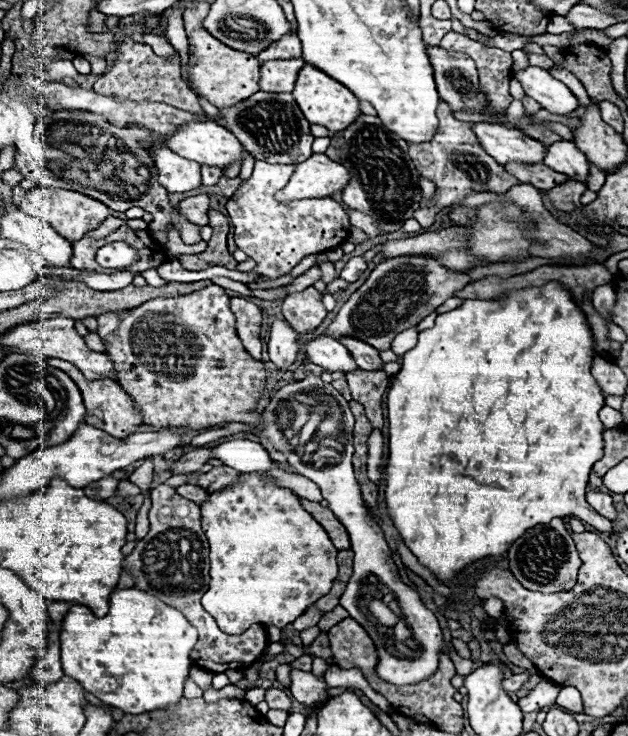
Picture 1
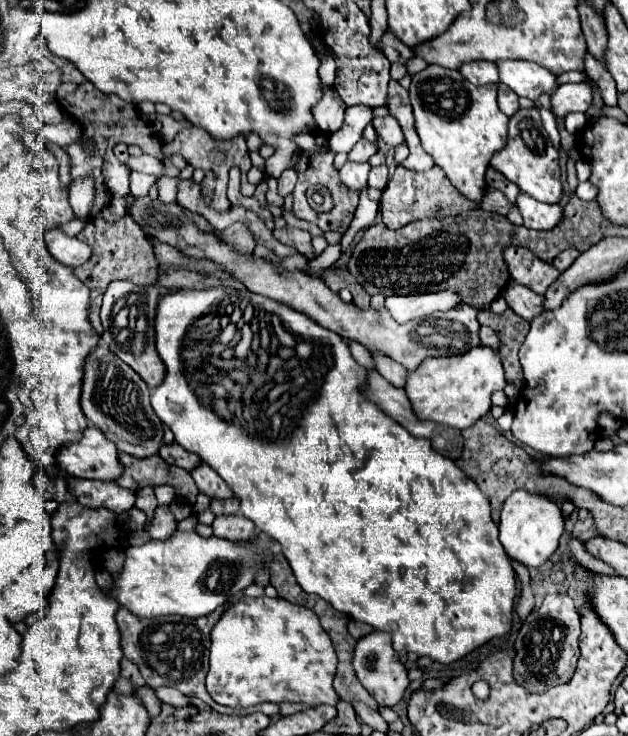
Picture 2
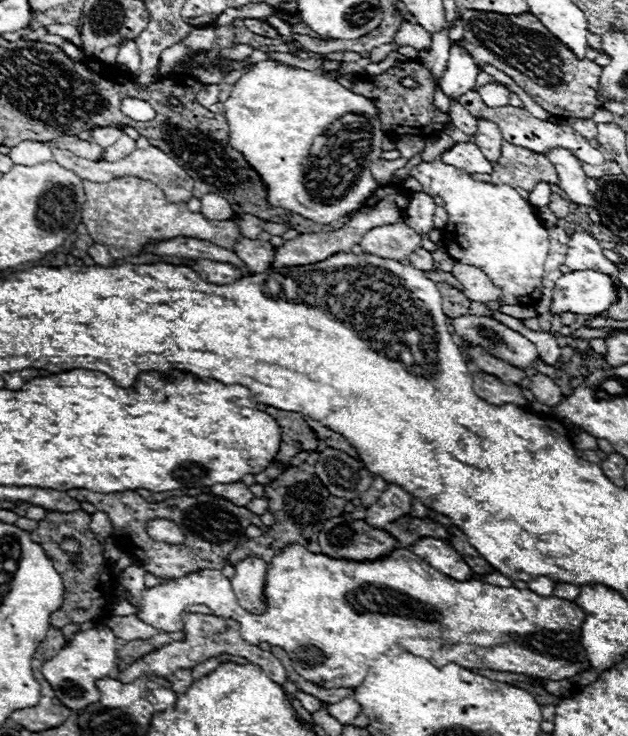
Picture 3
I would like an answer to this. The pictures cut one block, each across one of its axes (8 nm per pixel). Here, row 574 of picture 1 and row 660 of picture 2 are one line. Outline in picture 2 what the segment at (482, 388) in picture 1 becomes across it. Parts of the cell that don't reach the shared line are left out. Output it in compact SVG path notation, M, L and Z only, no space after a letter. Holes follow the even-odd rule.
M216 286L204 290L176 290L160 298L154 330L156 330L156 352L164 362L166 376L160 386L152 390L150 402L162 424L166 424L174 432L174 442L180 444L184 450L198 454L202 462L206 462L234 492L240 500L242 514L256 524L260 532L270 536L282 546L282 554L290 562L298 584L308 594L318 594L326 602L330 602L338 612L348 614L354 620L366 622L376 630L388 632L392 638L392 646L396 652L416 652L420 656L430 656L440 664L452 664L460 660L474 648L486 644L494 636L502 636L512 626L512 608L516 598L516 574L512 564L498 540L498 526L490 518L490 502L478 490L478 486L454 464L453 460L446 458L432 450L430 442L424 438L412 436L406 428L402 428L396 420L386 416L374 402L370 402L364 394L364 382L368 370L362 368L350 354L348 342L338 334L318 326L306 314L280 304L276 300L252 294L252 330L260 340L260 346L254 352L246 354L246 360L236 358L232 350L232 358L222 356L222 352L210 352L210 346L200 342L198 336L198 322L210 314L212 306L220 304L224 296L236 292L234 288Z

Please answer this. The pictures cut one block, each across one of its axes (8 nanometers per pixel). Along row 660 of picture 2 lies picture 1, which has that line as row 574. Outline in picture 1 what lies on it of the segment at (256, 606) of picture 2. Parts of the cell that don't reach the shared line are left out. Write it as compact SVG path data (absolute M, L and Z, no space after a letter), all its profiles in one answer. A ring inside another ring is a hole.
M258 472L242 474L232 488L208 496L208 502L202 504L202 530L210 542L212 564L212 580L202 596L202 606L214 616L218 628L232 636L246 632L252 624L274 624L284 628L302 616L318 598L326 596L338 576L338 550L328 540L324 528L300 506L296 494L266 482Z

